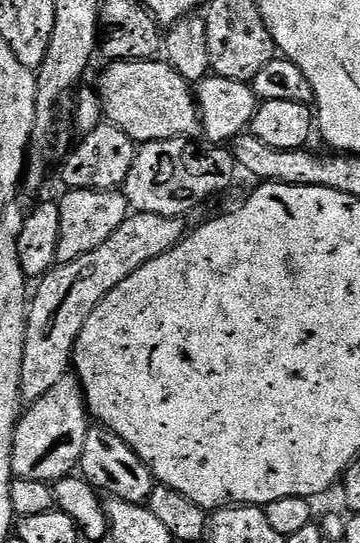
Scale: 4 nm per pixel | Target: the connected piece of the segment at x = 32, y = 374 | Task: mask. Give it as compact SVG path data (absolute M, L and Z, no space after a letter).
M134 212L127 215L126 221L118 227L108 238L108 242L100 242L96 250L88 250L80 258L76 258L67 264L59 263L50 269L47 274L37 281L38 289L33 289L32 299L28 304L28 315L26 317L26 341L24 342L24 366L22 367L22 398L23 401L33 402L39 400L60 378L68 375L72 368L74 358L74 347L80 338L80 330L84 330L84 322L100 306L100 302L112 290L116 290L121 284L127 283L131 278L145 269L148 262L160 258L168 250L172 250L187 235L187 221L182 218L165 216L164 214L144 214Z

